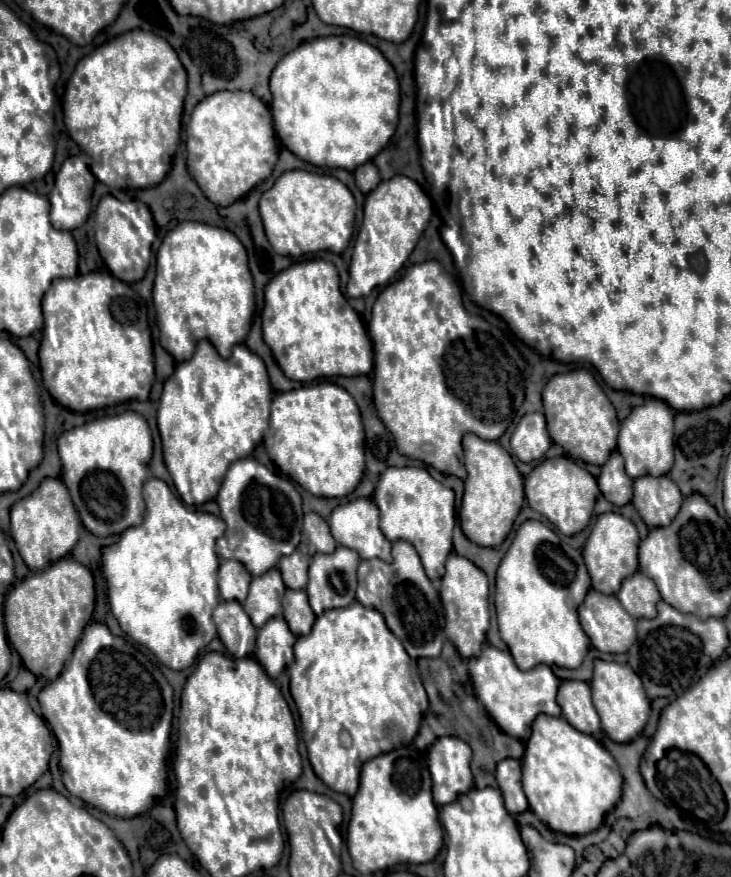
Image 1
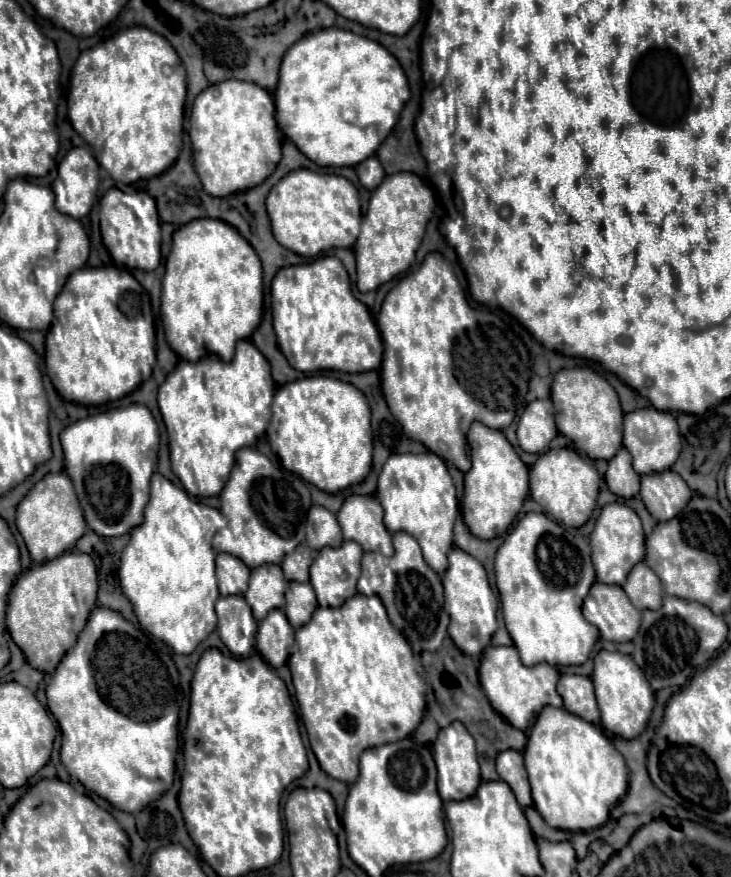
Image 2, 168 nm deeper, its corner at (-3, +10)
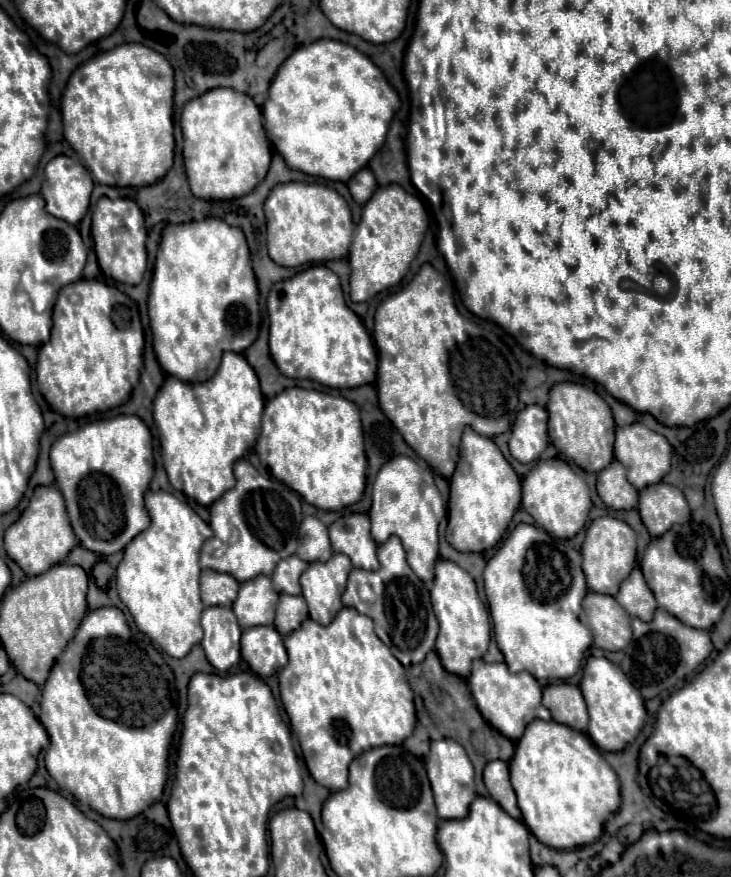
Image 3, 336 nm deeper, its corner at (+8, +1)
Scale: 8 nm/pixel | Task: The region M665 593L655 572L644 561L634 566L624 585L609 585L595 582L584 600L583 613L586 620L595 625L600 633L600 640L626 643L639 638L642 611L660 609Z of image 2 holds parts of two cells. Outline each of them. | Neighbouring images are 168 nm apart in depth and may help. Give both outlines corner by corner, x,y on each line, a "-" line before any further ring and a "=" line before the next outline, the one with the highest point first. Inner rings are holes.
644,561
634,566
624,585
628,600
631,601
638,610
660,609
665,595
662,584
655,572
648,568
=
593,583
583,613
598,628
600,640
626,643
639,638
642,610
628,600
622,586

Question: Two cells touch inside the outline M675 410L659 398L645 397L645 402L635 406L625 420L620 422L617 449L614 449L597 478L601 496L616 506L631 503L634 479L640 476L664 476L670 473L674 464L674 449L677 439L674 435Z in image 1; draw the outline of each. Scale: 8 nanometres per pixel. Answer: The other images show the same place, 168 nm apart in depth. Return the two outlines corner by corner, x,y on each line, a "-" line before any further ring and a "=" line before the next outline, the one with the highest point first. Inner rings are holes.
645,397
645,402
632,408
626,419
620,422
617,449
624,457
625,471
630,478
636,479
645,475
659,477
670,473
677,444
674,417
675,410
667,402
=
614,449
597,478
601,496
616,506
631,503
633,497
633,482
625,471
624,457
618,449

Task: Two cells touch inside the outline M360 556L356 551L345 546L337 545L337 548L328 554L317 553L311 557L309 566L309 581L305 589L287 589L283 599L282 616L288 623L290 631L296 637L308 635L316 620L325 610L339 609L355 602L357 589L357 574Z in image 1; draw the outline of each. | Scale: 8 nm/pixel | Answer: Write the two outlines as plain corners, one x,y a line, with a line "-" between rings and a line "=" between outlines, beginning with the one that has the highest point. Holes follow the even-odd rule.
337,545
337,548
328,554
317,553
311,557
309,566
309,581
305,588
308,595
309,606
312,607
316,617
321,616
325,610
339,609
355,602
357,589
357,574
360,556
356,551
345,546
=
287,589
283,599
282,616
288,623
290,631
296,637
308,635
316,620
312,607
309,606
305,589

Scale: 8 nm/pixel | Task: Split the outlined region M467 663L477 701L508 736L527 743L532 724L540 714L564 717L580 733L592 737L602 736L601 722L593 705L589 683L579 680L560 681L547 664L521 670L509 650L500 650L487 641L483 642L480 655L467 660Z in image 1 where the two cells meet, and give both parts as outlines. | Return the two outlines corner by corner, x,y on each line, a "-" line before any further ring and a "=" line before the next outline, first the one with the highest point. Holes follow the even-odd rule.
487,641
483,642
480,655
467,660
467,663
477,701
508,736
527,743
536,716
561,717
557,703
561,681
554,675
551,666
539,664
530,670
521,670
509,650
500,650
=
579,680
561,681
557,690
557,703
560,705
561,717
580,733
592,737
602,736
601,722
593,705
589,683

